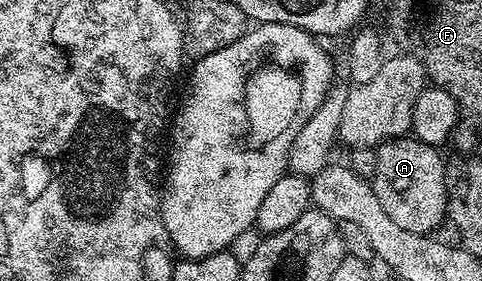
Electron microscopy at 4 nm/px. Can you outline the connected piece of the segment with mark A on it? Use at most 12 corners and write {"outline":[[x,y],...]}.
{"outline":[[413,136],[377,147],[376,200],[400,228],[447,221],[443,151]]}

